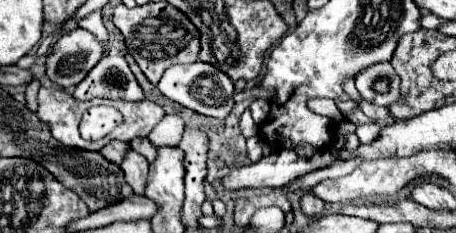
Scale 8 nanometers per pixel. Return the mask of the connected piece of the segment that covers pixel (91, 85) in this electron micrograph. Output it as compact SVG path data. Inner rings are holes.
M118 54L104 56L88 76L74 88L74 98L92 100L92 98L108 98L108 100L146 100L136 76L128 68L128 62Z

